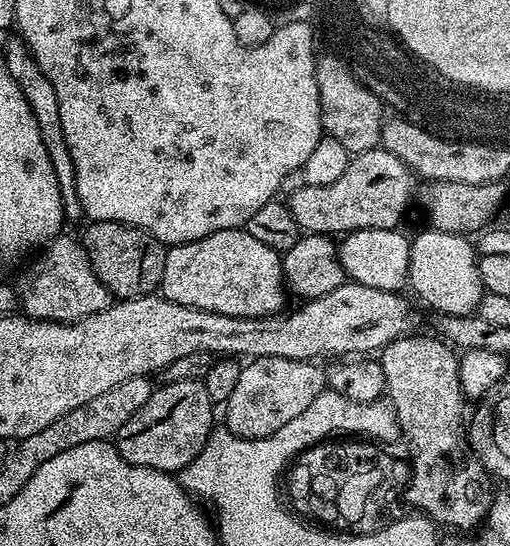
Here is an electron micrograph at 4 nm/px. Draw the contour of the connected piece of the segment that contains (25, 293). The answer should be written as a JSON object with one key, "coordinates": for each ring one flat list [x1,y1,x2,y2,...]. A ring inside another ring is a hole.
{"coordinates":[[56,236,42,247,39,259,17,281,19,310,37,322,80,322,111,305,113,295,97,280,87,250,78,237]]}

